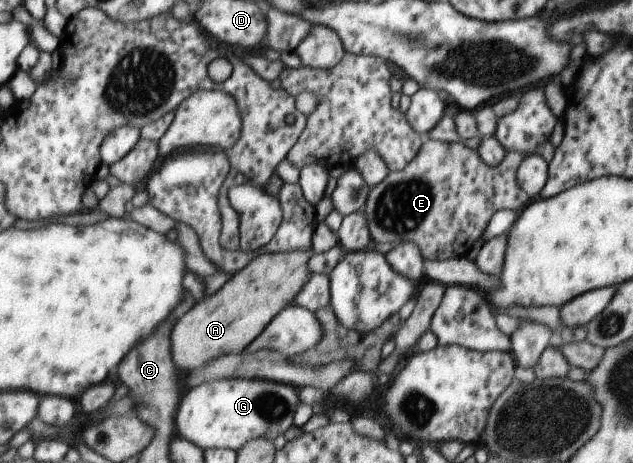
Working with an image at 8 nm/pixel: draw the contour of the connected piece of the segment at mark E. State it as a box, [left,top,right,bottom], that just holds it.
[362,137,527,262]

